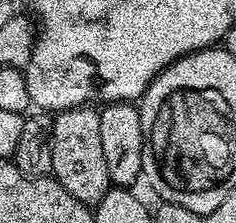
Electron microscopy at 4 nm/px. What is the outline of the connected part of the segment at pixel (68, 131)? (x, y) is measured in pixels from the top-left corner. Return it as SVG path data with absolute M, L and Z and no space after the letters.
M92 105L61 109L52 117L53 167L51 176L74 199L95 207L108 194L110 182L106 171L106 155L102 155L102 135L98 128L99 112Z

